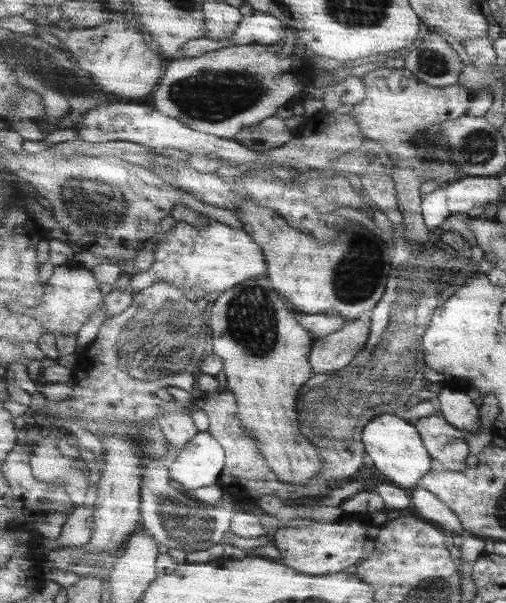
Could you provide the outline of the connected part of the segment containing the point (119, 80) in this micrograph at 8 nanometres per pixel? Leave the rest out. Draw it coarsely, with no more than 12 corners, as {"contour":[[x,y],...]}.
{"contour":[[123,16],[49,32],[101,90],[137,100],[165,56]]}

